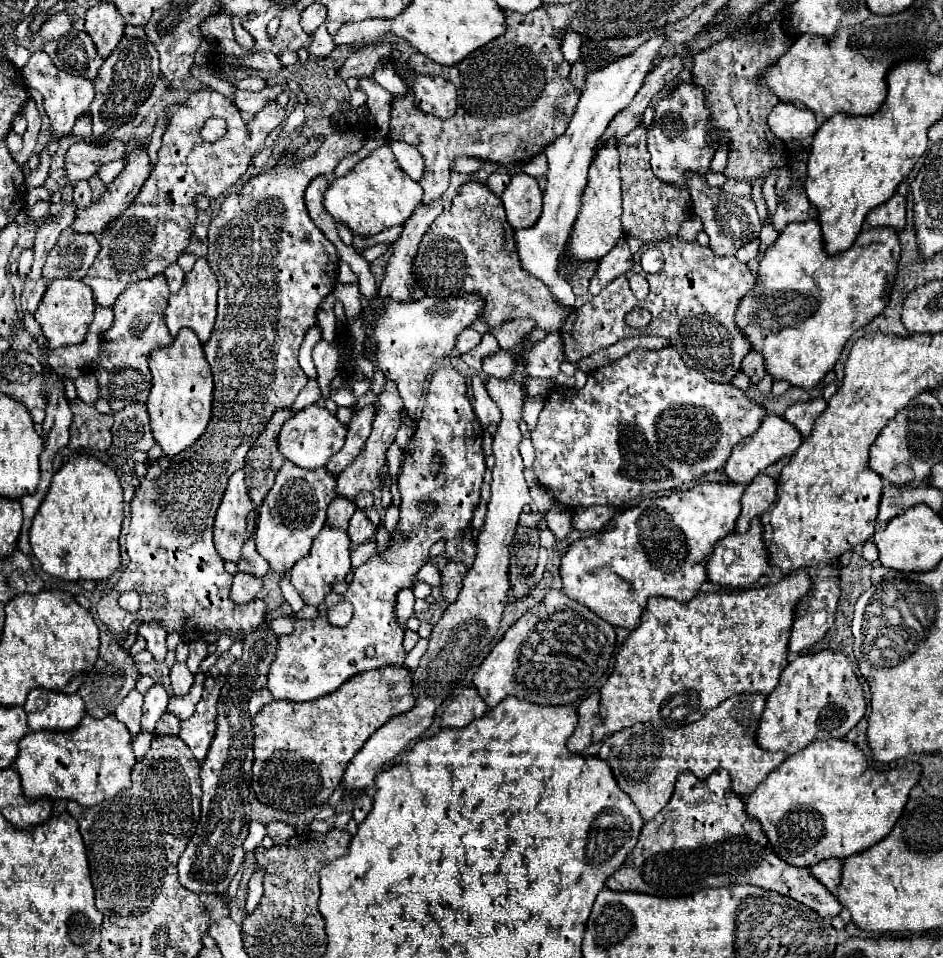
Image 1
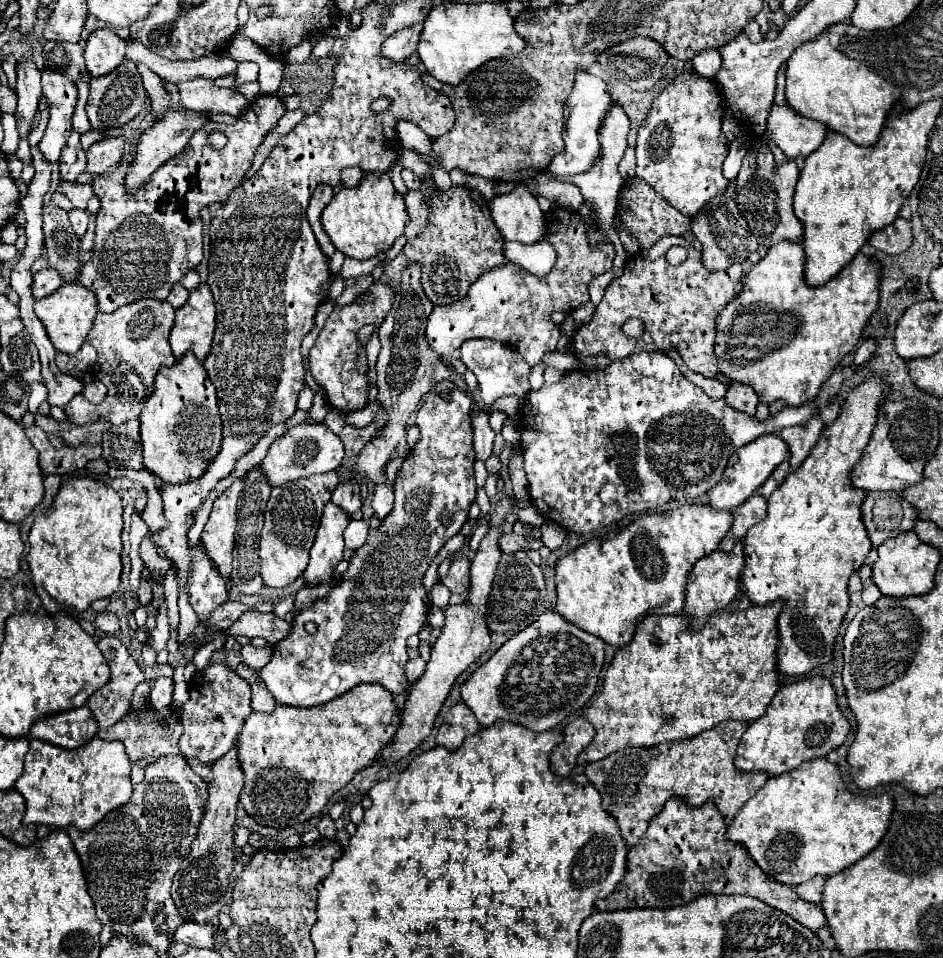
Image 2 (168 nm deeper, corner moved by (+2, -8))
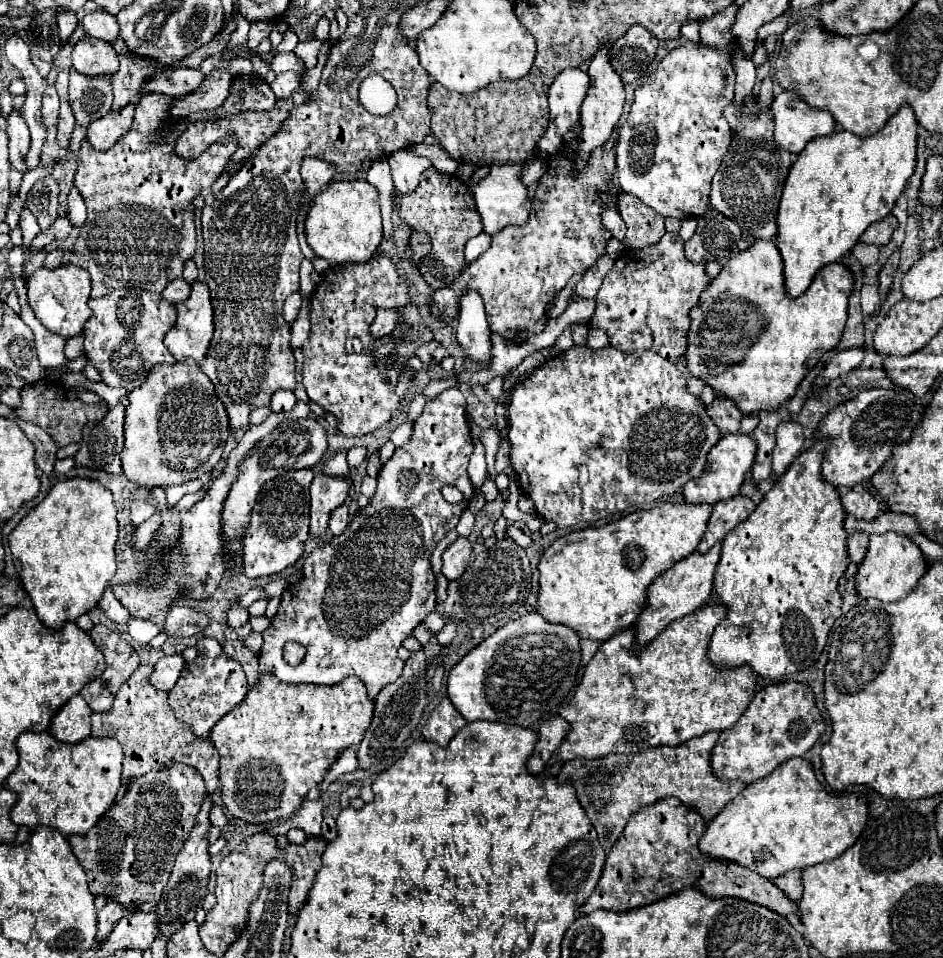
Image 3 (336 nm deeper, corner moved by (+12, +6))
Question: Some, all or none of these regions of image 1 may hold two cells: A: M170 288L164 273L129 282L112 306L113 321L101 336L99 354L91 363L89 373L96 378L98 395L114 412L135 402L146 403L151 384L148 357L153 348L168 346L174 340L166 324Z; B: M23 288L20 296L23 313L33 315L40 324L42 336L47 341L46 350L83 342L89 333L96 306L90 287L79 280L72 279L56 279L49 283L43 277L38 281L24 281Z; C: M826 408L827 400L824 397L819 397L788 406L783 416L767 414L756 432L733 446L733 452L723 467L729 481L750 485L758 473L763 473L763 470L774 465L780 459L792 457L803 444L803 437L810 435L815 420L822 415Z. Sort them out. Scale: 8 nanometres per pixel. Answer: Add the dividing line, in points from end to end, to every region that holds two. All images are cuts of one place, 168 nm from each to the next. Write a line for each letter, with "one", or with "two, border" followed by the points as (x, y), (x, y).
A: one
B: two, border (48, 282), (41, 299), (33, 315)
C: two, border (782, 417), (789, 421), (802, 437)

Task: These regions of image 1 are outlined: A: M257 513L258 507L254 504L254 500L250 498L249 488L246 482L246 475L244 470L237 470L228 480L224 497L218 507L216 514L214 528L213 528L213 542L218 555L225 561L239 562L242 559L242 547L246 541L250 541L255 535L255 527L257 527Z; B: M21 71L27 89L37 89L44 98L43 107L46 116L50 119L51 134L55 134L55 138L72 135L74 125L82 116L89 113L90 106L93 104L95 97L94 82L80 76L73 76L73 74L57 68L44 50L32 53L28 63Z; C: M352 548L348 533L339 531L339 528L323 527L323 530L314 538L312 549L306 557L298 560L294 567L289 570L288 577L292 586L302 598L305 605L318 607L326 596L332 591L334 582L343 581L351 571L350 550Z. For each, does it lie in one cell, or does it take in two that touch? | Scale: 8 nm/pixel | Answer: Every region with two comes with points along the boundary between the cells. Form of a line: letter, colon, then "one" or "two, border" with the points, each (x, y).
A: one
B: one
C: one

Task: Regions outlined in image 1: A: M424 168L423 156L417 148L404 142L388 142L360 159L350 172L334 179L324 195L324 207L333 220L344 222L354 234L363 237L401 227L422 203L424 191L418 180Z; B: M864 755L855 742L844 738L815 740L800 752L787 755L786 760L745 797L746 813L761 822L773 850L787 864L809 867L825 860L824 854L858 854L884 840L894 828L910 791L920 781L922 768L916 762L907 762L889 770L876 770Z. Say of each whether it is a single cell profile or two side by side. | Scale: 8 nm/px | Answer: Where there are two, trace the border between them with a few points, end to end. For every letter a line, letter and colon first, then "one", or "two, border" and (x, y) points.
A: two, border (388, 144), (399, 167), (417, 181)
B: one

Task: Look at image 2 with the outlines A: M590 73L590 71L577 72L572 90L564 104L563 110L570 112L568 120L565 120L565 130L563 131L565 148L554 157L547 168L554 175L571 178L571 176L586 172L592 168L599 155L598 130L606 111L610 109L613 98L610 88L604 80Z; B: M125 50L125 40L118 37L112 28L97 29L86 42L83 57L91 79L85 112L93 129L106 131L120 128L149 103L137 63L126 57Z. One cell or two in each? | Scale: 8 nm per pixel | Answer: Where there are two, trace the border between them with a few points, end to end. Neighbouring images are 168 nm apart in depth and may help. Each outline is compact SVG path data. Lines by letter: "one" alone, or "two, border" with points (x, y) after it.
A: one
B: two, border (126, 57), (109, 74), (91, 77)

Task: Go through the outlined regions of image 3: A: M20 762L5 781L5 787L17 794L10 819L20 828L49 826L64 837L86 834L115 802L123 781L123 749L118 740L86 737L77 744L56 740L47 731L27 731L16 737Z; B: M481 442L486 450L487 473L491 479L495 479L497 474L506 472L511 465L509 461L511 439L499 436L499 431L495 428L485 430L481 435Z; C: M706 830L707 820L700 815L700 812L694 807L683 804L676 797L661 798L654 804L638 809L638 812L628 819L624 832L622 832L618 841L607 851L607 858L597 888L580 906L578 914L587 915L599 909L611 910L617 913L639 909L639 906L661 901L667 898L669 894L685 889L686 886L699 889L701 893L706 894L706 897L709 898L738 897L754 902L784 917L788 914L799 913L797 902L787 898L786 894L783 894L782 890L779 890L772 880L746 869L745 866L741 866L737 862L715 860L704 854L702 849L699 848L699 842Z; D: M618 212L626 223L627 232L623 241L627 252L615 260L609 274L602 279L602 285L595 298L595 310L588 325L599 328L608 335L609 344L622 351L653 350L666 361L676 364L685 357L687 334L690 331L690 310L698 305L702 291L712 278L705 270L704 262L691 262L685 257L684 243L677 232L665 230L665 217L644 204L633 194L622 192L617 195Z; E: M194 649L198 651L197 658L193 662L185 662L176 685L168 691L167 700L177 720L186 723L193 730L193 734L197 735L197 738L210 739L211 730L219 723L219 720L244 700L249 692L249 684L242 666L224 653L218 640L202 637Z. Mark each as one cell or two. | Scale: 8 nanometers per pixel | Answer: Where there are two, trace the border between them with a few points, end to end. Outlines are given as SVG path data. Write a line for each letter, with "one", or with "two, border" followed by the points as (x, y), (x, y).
A: one
B: two, border (501, 437), (494, 456), (493, 467), (497, 473)
C: one
D: two, border (666, 231), (653, 244), (627, 250)
E: one

